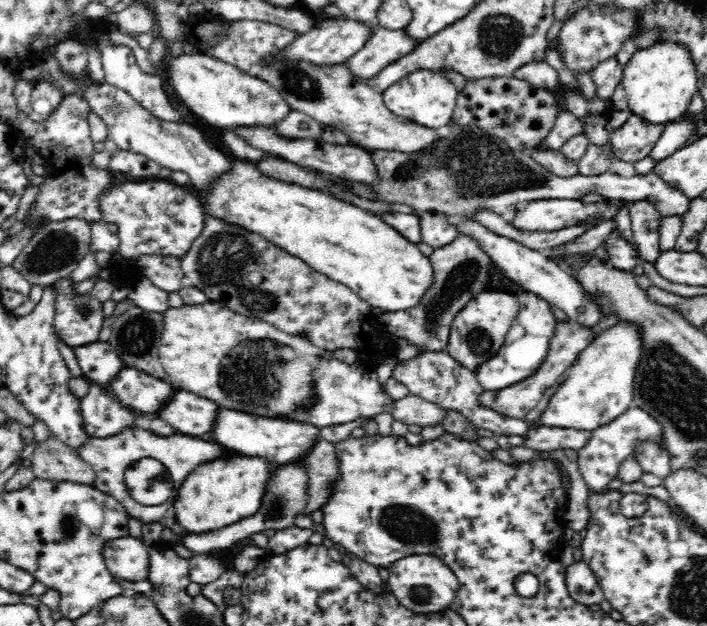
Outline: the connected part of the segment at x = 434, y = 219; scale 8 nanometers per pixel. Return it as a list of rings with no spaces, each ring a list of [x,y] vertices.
[[[430,210],[420,212],[419,217],[421,242],[426,242],[436,249],[450,244],[456,238],[458,232],[455,225],[448,221],[448,215]]]

